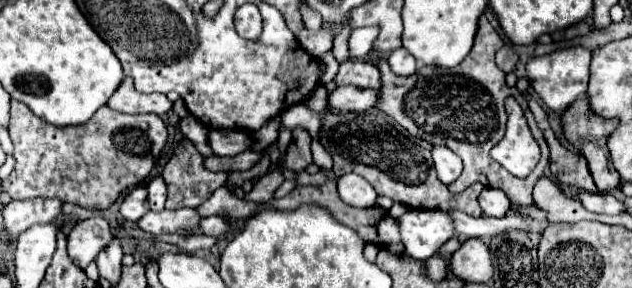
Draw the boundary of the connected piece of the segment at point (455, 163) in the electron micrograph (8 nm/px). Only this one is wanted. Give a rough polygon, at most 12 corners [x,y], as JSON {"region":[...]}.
{"region":[[445,145],[433,147],[437,175],[445,185],[461,175],[461,159]]}

